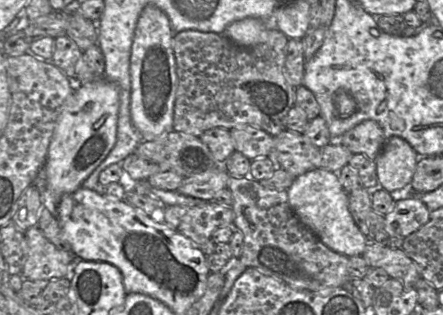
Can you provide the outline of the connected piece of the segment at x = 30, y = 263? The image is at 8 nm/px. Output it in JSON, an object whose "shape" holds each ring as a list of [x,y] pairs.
{"shape":[[[33,226],[24,232],[27,244],[26,261],[22,269],[23,279],[48,282],[59,278],[69,278],[75,259],[53,245],[40,231]]]}

